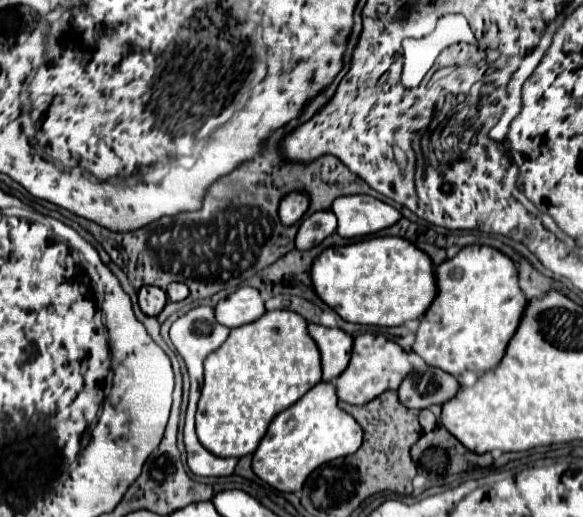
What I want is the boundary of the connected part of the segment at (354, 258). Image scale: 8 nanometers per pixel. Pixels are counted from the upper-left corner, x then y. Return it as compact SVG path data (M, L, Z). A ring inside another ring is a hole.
M371 237L351 245L329 247L315 259L311 277L317 295L333 311L337 311L345 321L361 325L377 325L377 327L403 325L405 321L423 317L437 297L437 277L433 271L431 257L403 237Z

